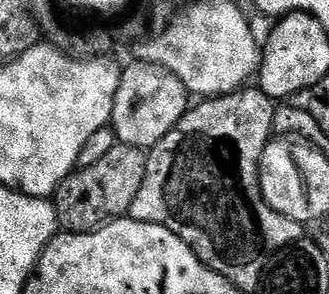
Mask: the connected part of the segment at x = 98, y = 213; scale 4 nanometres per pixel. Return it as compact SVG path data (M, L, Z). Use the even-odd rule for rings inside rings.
M117 144L111 155L102 162L86 165L76 173L76 176L70 175L63 180L57 189L55 198L56 213L59 215L63 211L63 200L71 200L71 204L75 204L75 200L83 200L83 204L79 204L79 208L75 208L75 212L71 212L71 216L62 216L62 221L72 231L94 232L94 230L104 226L106 222L114 218L124 217L129 212L133 198L142 187L144 172L144 155L139 152L133 153L129 146Z

